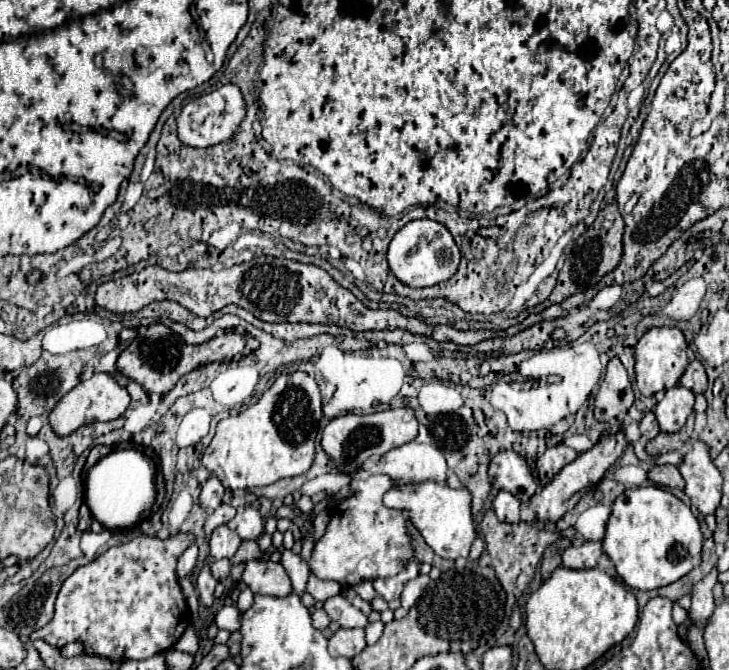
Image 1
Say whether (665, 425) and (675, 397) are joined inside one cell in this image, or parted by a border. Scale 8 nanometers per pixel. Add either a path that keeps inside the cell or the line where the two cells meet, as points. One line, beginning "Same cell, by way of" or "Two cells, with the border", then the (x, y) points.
Same cell, by way of (668, 419)

